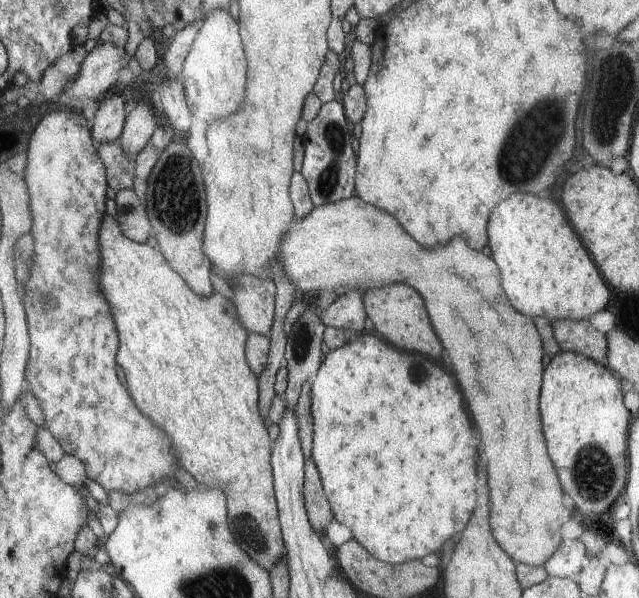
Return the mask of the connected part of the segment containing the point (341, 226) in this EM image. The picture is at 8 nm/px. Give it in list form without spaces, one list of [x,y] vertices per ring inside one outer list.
[[[354,193],[348,198],[313,206],[304,218],[291,223],[291,228],[280,238],[278,252],[271,264],[278,262],[284,276],[294,286],[294,291],[302,294],[316,290],[334,289],[346,286],[348,289],[369,286],[372,289],[392,283],[404,283],[418,292],[430,324],[448,352],[456,379],[463,389],[468,412],[478,428],[482,440],[482,450],[486,454],[486,478],[488,478],[488,498],[490,514],[488,522],[496,544],[504,550],[514,563],[540,566],[554,554],[560,544],[560,526],[570,518],[570,512],[560,504],[562,492],[558,478],[554,474],[552,462],[546,456],[544,438],[540,432],[538,416],[538,388],[540,388],[540,338],[528,316],[518,314],[508,304],[506,294],[500,286],[498,266],[480,252],[470,250],[462,238],[458,238],[458,260],[448,252],[448,272],[446,272],[446,246],[436,246],[426,250],[412,240],[392,216],[376,210],[370,203],[361,201]]]

